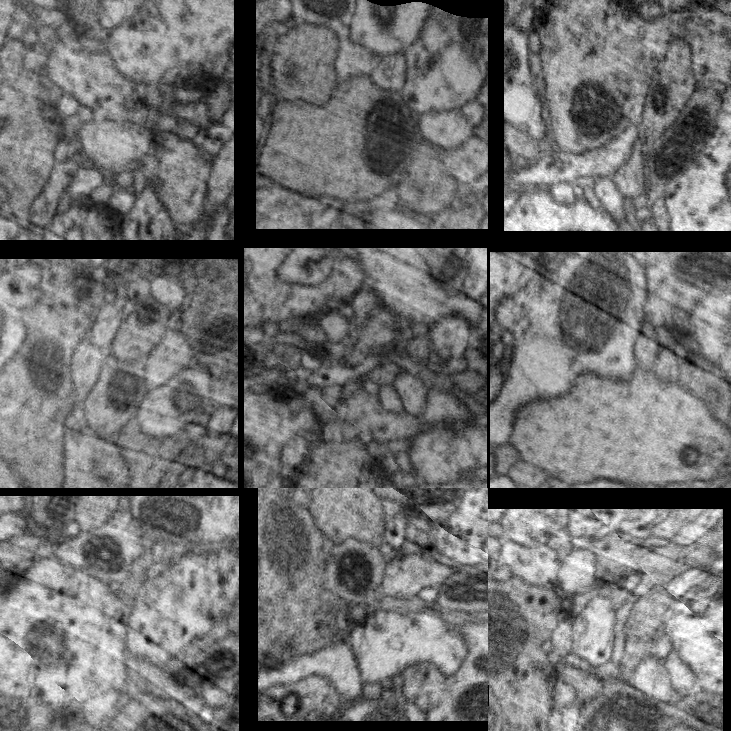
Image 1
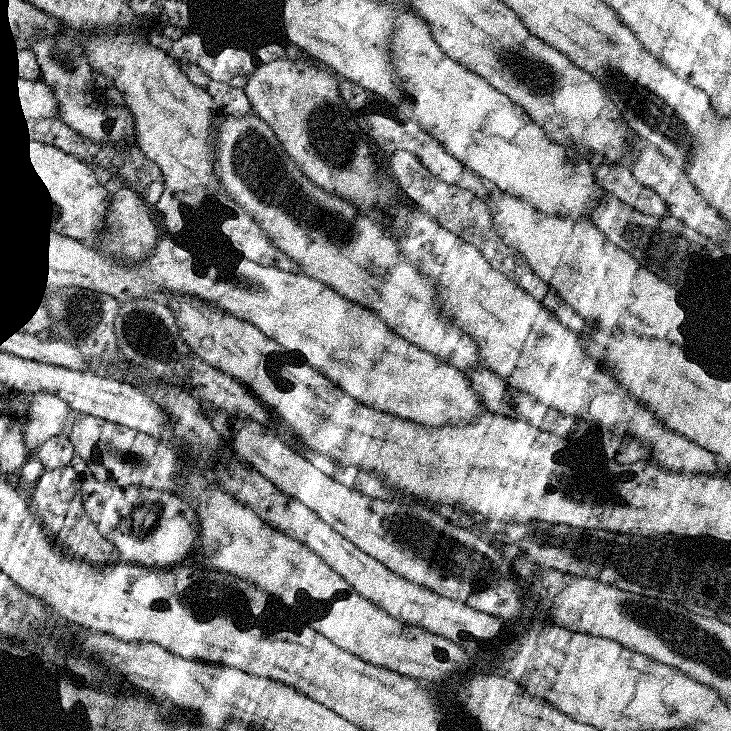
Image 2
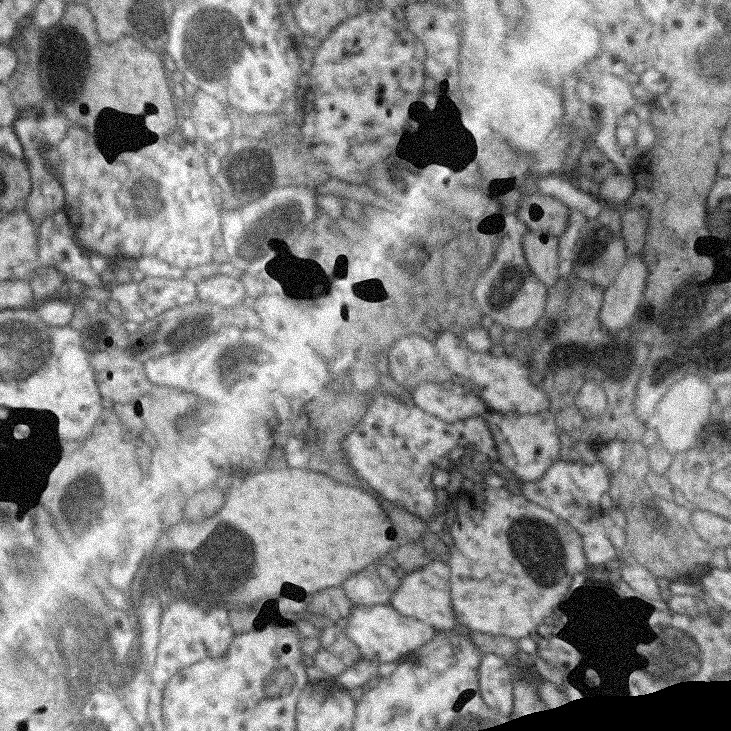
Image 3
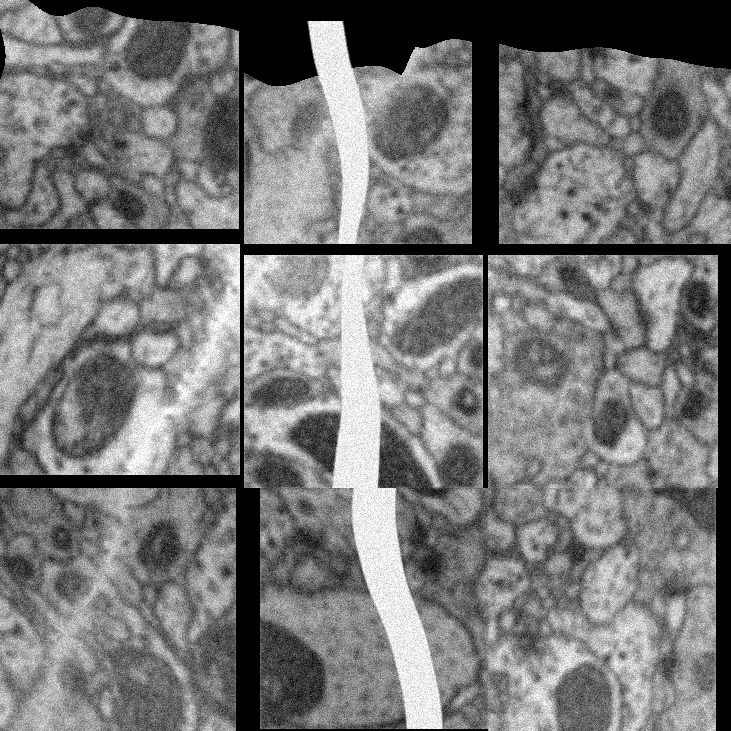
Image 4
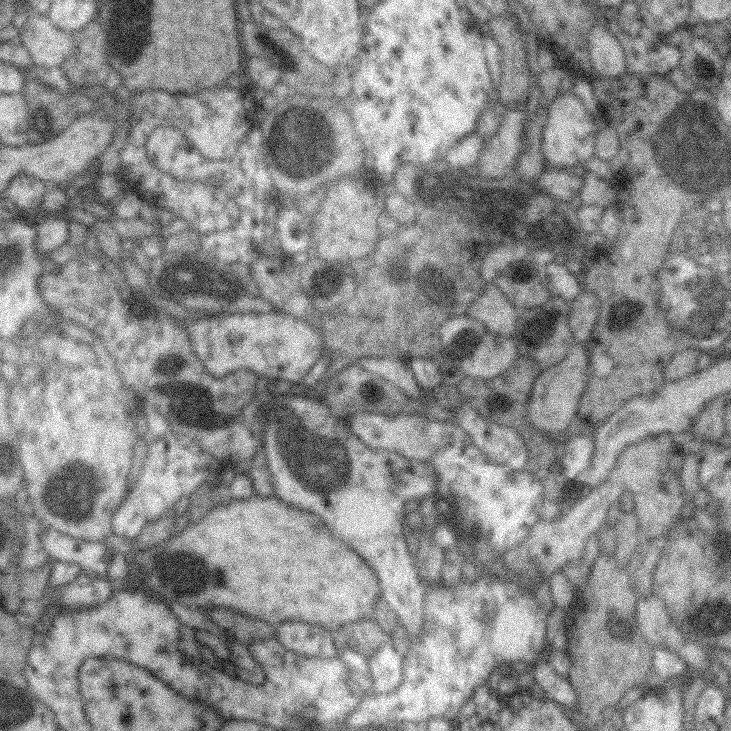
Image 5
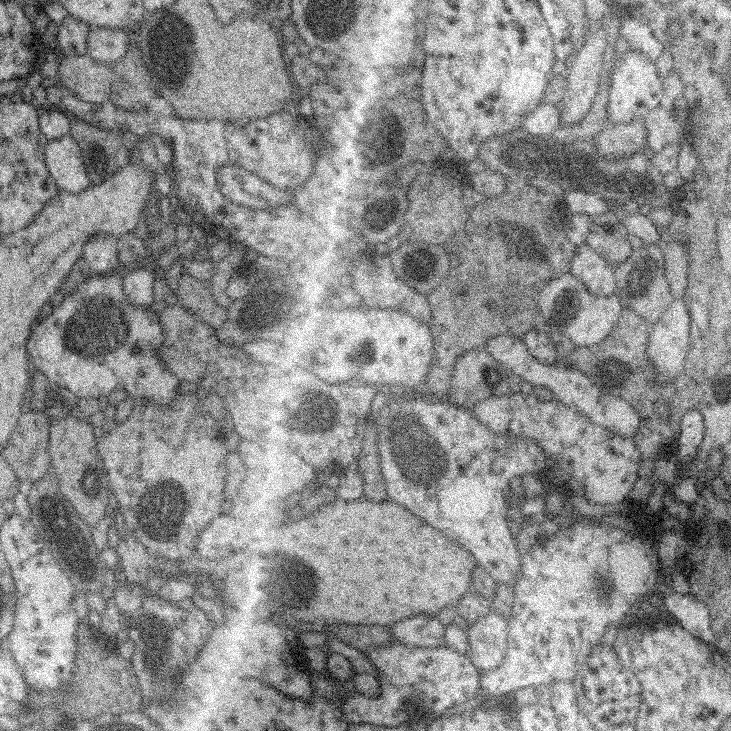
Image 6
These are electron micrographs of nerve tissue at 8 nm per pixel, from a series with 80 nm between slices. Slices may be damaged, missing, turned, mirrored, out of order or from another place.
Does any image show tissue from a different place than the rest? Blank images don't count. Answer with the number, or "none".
2

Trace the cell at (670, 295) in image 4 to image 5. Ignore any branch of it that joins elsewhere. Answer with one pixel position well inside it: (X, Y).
(569, 139)

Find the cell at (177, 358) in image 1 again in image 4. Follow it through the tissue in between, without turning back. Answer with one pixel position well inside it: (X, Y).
(649, 401)

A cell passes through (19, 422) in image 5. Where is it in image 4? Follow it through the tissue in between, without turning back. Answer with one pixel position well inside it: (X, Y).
(157, 539)

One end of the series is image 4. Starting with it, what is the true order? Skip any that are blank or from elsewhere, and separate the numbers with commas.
4, 3, 6, 5, 1

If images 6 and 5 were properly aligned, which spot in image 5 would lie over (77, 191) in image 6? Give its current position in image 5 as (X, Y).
(16, 142)

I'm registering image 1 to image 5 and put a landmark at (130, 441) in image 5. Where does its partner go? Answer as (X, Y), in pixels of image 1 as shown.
(542, 48)

